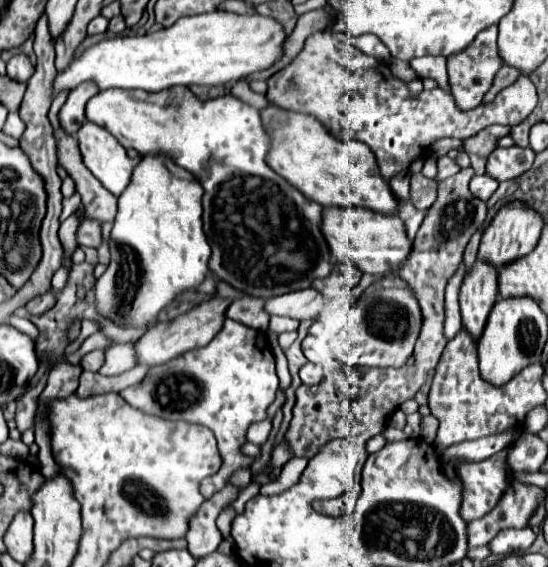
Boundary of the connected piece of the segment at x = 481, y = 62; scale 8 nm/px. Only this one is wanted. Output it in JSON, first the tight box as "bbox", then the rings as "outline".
{"bbox":[448,25,502,111],"outline":[[[492,25],[492,27],[484,29],[482,33],[478,33],[476,39],[464,51],[454,53],[454,55],[448,57],[450,91],[452,91],[454,101],[458,103],[458,109],[462,109],[462,111],[474,109],[474,107],[478,107],[482,103],[482,97],[492,87],[494,75],[502,67],[502,59],[498,55],[498,47],[496,47],[496,37],[498,37],[498,27]]]}

